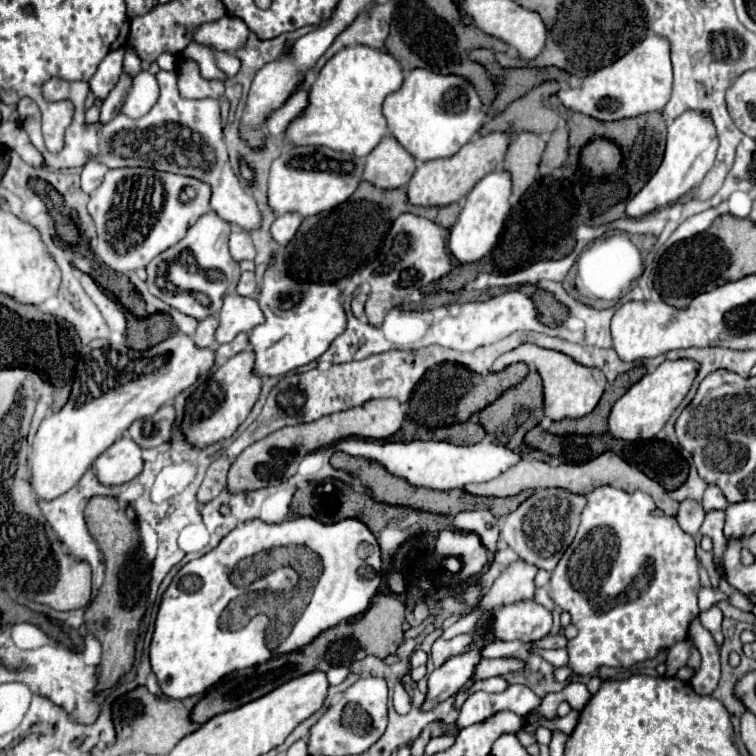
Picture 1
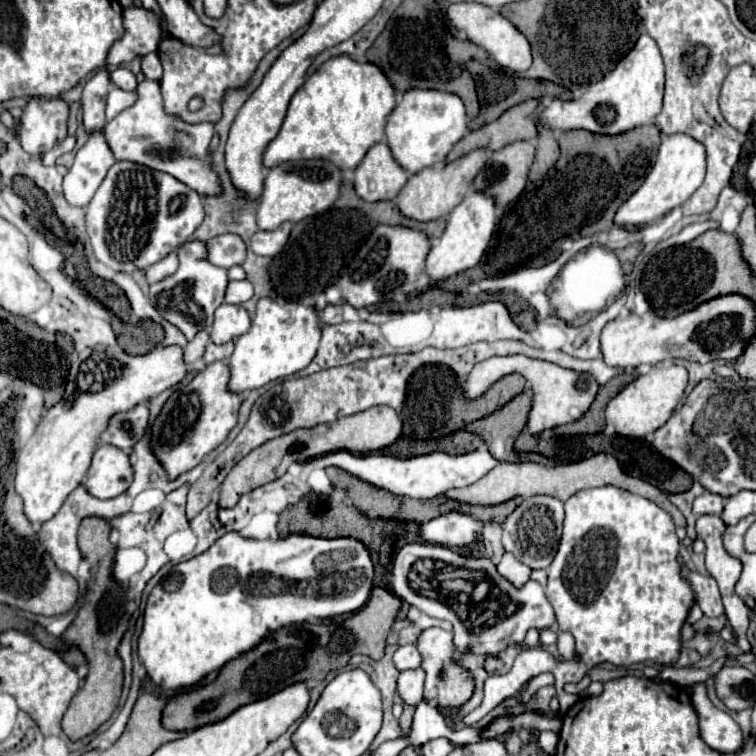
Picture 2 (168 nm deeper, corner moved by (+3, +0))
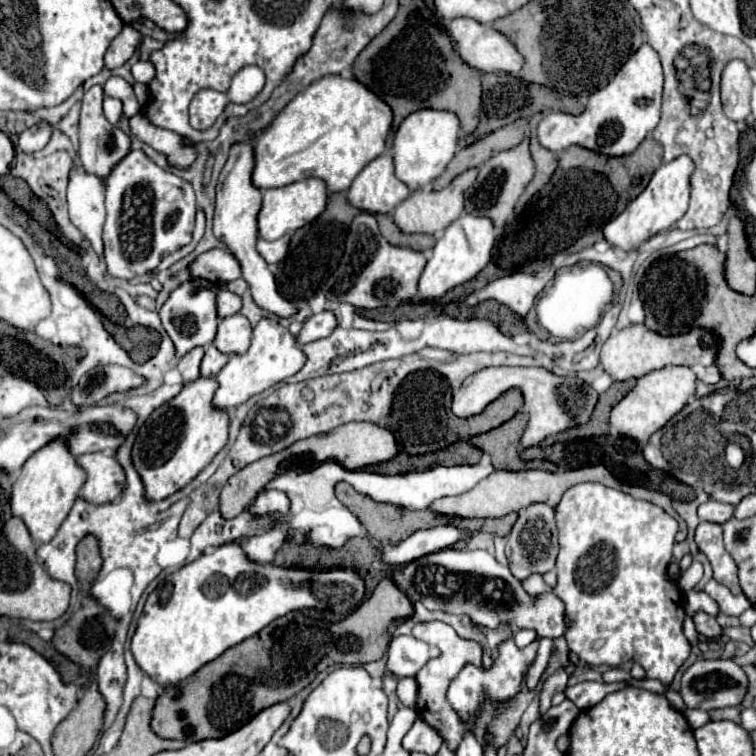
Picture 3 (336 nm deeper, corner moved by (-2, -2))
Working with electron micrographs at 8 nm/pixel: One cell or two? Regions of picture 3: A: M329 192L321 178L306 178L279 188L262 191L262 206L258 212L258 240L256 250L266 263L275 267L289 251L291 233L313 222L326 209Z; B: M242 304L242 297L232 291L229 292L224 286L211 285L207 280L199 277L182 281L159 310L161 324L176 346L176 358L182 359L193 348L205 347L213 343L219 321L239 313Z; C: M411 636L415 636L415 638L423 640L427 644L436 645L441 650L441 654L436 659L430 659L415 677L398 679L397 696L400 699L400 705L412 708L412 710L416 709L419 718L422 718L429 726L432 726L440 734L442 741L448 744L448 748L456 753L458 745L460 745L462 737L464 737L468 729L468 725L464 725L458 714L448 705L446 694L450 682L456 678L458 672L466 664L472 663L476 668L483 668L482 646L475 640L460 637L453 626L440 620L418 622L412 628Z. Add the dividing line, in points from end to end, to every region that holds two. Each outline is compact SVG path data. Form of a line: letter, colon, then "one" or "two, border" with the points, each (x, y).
A: two, border (290, 233), (284, 233), (272, 240), (258, 239)
B: two, border (221, 286), (215, 298), (216, 315), (219, 320)
C: two, border (415, 677), (417, 684), (415, 708)

